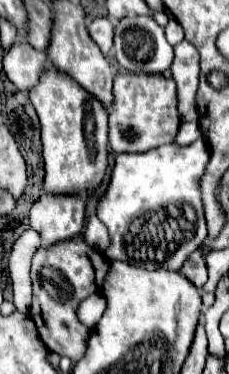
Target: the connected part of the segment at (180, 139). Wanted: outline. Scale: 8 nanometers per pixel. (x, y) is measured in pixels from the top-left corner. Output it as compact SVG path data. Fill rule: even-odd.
M184 122L176 134L176 140L174 144L178 146L188 146L192 144L194 140L200 138L200 128L198 128L198 122Z

